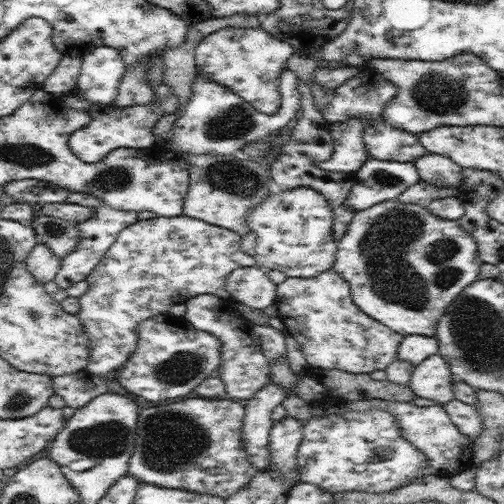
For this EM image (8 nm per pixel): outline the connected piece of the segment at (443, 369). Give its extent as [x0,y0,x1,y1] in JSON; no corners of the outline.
[409,352,455,405]

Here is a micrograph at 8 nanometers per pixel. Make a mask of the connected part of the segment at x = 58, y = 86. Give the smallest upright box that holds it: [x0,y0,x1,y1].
[43,55,81,97]

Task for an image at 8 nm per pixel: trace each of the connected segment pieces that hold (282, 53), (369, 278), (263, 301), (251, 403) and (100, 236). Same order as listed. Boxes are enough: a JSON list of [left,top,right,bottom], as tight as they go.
[[196,27,294,114],[333,199,483,337],[225,266,277,310],[241,381,286,469],[53,205,138,289]]

